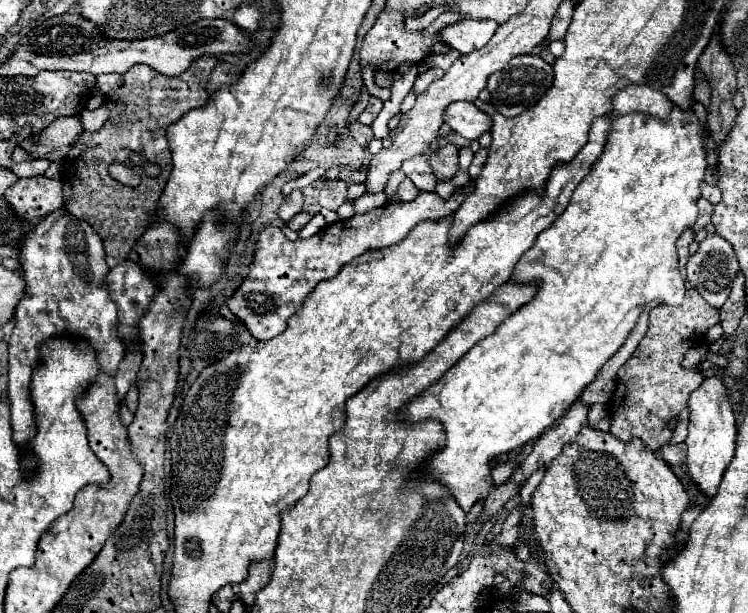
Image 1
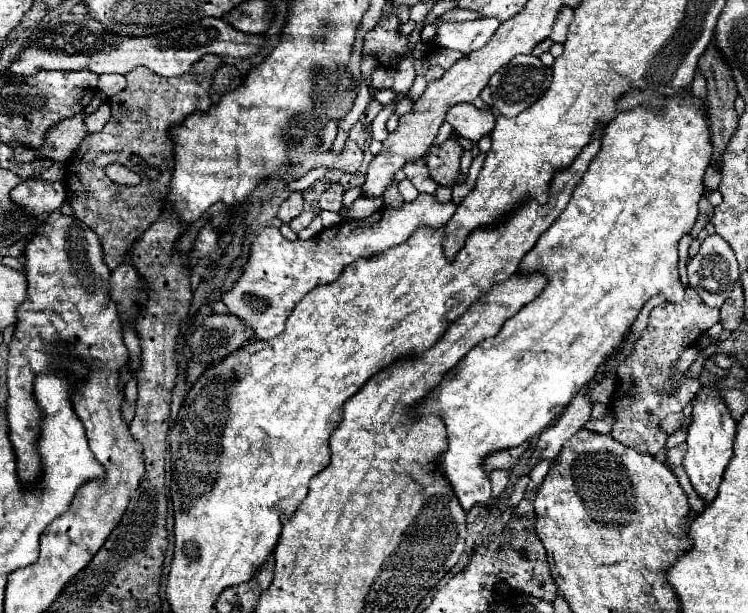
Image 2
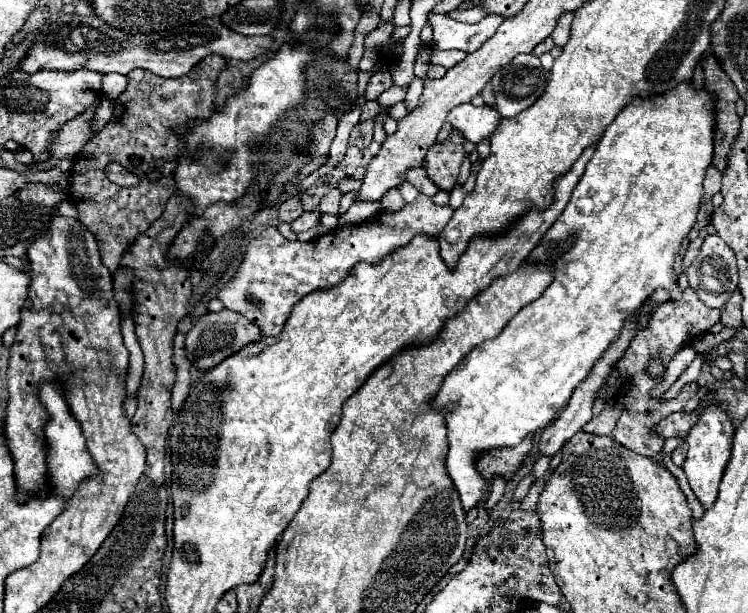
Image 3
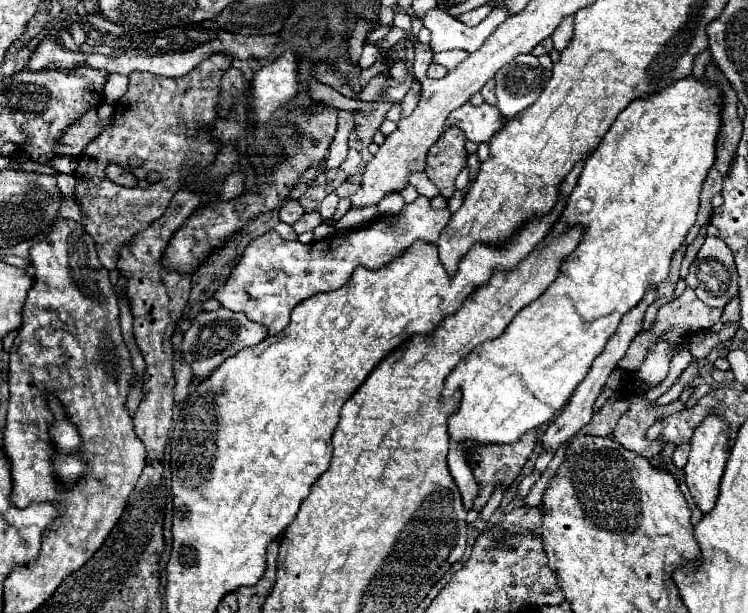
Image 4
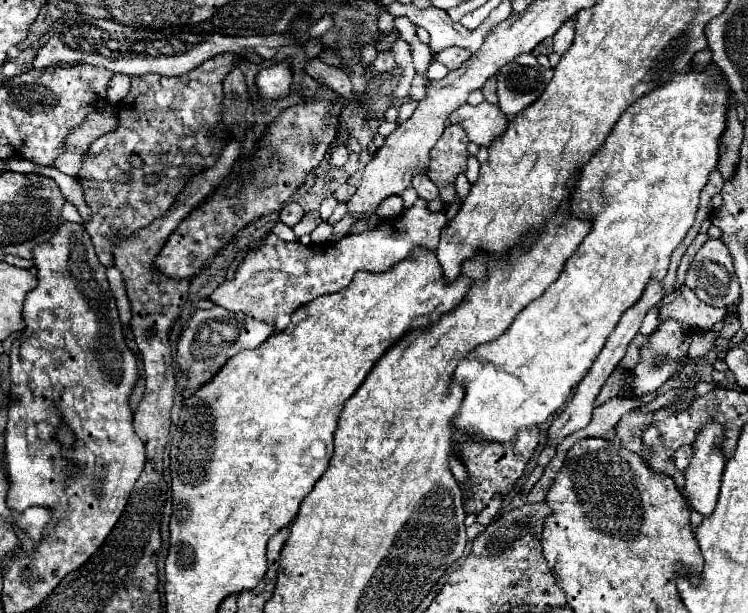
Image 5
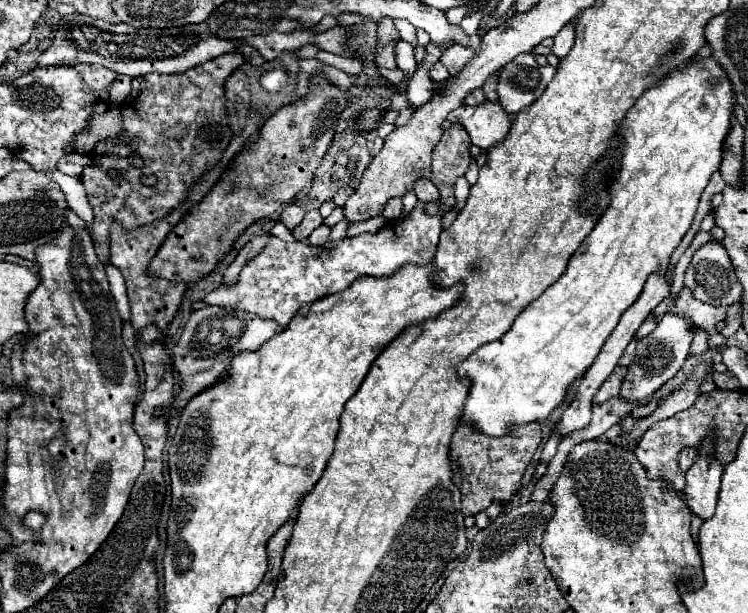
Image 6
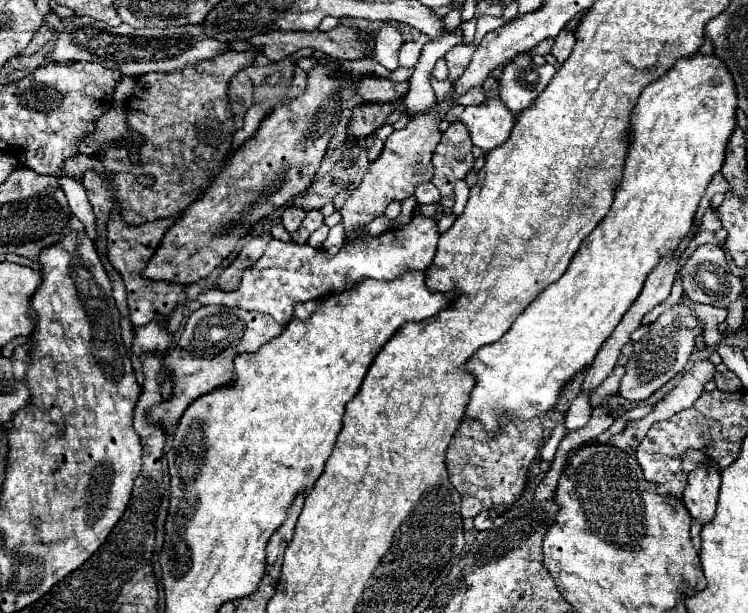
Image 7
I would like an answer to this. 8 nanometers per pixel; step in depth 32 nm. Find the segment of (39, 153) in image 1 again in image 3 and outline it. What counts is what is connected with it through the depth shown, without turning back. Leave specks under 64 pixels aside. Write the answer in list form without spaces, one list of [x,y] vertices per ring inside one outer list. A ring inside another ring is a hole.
[[[96,104],[60,128],[50,144],[50,154],[54,158],[72,158],[82,150],[82,144],[88,142],[88,138],[92,138],[94,134],[94,130],[90,128],[90,122],[94,120],[94,110]]]

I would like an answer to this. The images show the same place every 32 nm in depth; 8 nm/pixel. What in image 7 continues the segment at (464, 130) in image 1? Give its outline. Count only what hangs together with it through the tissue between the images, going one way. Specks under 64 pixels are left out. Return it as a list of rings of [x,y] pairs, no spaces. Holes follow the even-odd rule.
[[[488,98],[478,106],[454,106],[454,108],[456,114],[452,114],[450,110],[446,114],[448,122],[456,120],[464,122],[470,130],[474,146],[482,150],[494,150],[496,146],[504,144],[518,116],[516,112],[508,112],[500,98]]]

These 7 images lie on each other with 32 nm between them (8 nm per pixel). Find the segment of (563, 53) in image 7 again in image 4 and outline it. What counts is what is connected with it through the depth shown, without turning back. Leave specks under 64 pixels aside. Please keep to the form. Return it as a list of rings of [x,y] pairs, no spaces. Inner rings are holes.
[[[566,16],[562,20],[562,24],[556,28],[556,32],[552,34],[552,40],[554,40],[554,50],[562,52],[566,48],[566,44],[572,40],[572,28],[574,28],[574,20],[572,16]]]

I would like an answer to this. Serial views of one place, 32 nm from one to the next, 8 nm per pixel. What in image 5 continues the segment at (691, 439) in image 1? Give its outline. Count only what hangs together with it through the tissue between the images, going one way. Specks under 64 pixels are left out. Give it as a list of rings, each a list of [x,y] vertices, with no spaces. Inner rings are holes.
[[[716,422],[706,424],[706,428],[698,434],[696,444],[692,446],[694,448],[694,458],[690,460],[690,466],[684,472],[686,474],[686,486],[684,486],[686,500],[688,500],[690,508],[696,510],[698,514],[702,514],[704,518],[714,512],[718,492],[720,492],[720,478],[722,478],[722,472],[724,472],[724,466],[726,466],[726,460],[720,452],[722,438],[724,438],[724,428],[720,424],[716,424]]]

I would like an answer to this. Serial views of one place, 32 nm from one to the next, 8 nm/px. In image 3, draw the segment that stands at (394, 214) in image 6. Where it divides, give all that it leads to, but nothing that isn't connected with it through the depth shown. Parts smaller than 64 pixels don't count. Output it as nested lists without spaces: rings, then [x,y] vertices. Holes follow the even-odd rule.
[[[390,190],[390,192],[384,194],[384,198],[380,200],[380,204],[382,204],[384,212],[398,212],[404,206],[404,198],[402,198],[400,190]]]

